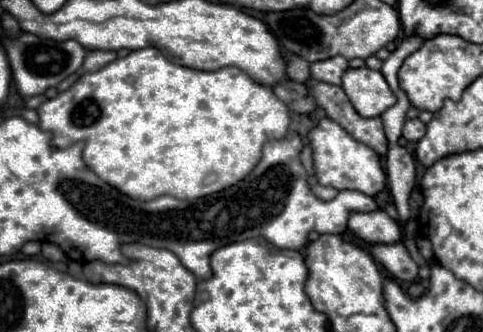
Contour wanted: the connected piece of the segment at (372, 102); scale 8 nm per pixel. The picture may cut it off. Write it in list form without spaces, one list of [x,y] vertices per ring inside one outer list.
[[[369,67],[347,69],[341,87],[361,117],[379,117],[397,101],[381,71]]]

